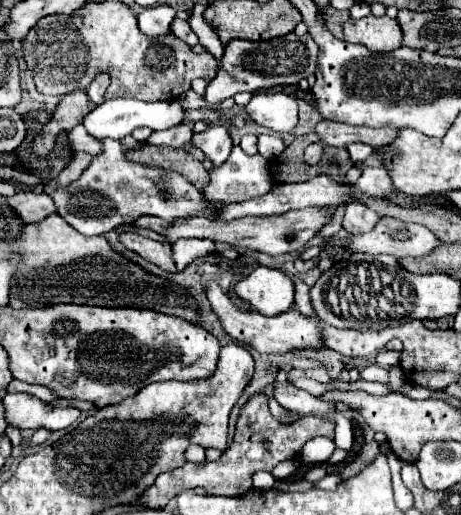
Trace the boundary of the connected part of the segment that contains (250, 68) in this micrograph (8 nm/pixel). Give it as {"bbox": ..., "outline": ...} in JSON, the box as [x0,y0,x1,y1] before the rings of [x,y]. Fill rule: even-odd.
{"bbox":[204,34,318,104],"outline":[[[288,34],[276,40],[266,42],[248,42],[248,40],[232,40],[226,44],[226,52],[222,56],[220,70],[216,78],[208,84],[204,98],[210,104],[218,104],[224,98],[230,98],[238,92],[260,92],[280,84],[298,84],[302,78],[308,78],[316,70],[318,44],[310,34],[298,38],[296,34]]]}

